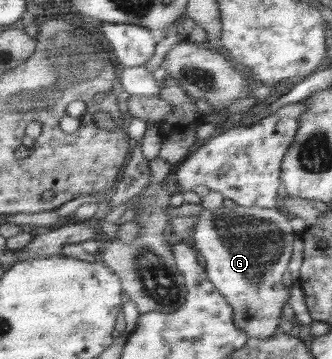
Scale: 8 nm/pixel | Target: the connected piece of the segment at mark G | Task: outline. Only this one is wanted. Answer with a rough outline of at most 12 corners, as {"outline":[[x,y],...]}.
{"outline":[[202,208],[191,236],[233,322],[275,336],[295,234],[277,209]]}

